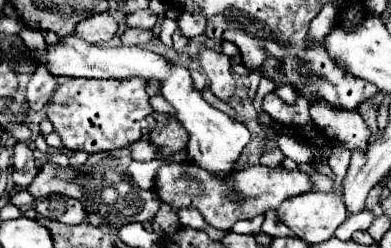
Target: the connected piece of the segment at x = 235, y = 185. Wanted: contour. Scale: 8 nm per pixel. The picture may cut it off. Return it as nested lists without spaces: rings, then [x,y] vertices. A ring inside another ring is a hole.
[[[170,162],[162,164],[154,176],[154,190],[162,202],[166,202],[174,212],[182,208],[198,210],[204,220],[218,228],[230,230],[236,220],[254,218],[268,210],[278,208],[286,198],[310,192],[310,178],[296,170],[290,172],[286,168],[266,168],[252,166],[244,170],[232,170],[230,174],[208,174],[204,168],[198,168],[194,162]],[[236,196],[236,200],[232,198]]]

